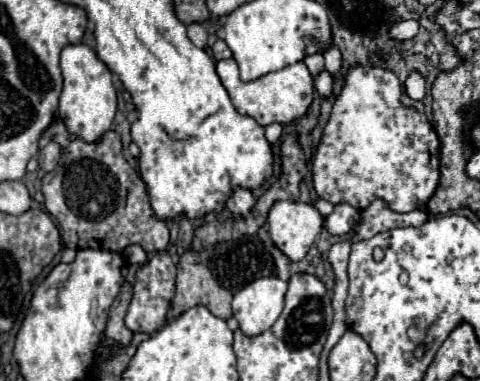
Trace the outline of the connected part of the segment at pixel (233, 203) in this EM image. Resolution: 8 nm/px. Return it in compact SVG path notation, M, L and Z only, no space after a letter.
M236 189L226 203L226 209L234 217L246 217L248 209L252 209L254 203L256 203L256 199L252 197L252 193L248 189Z

